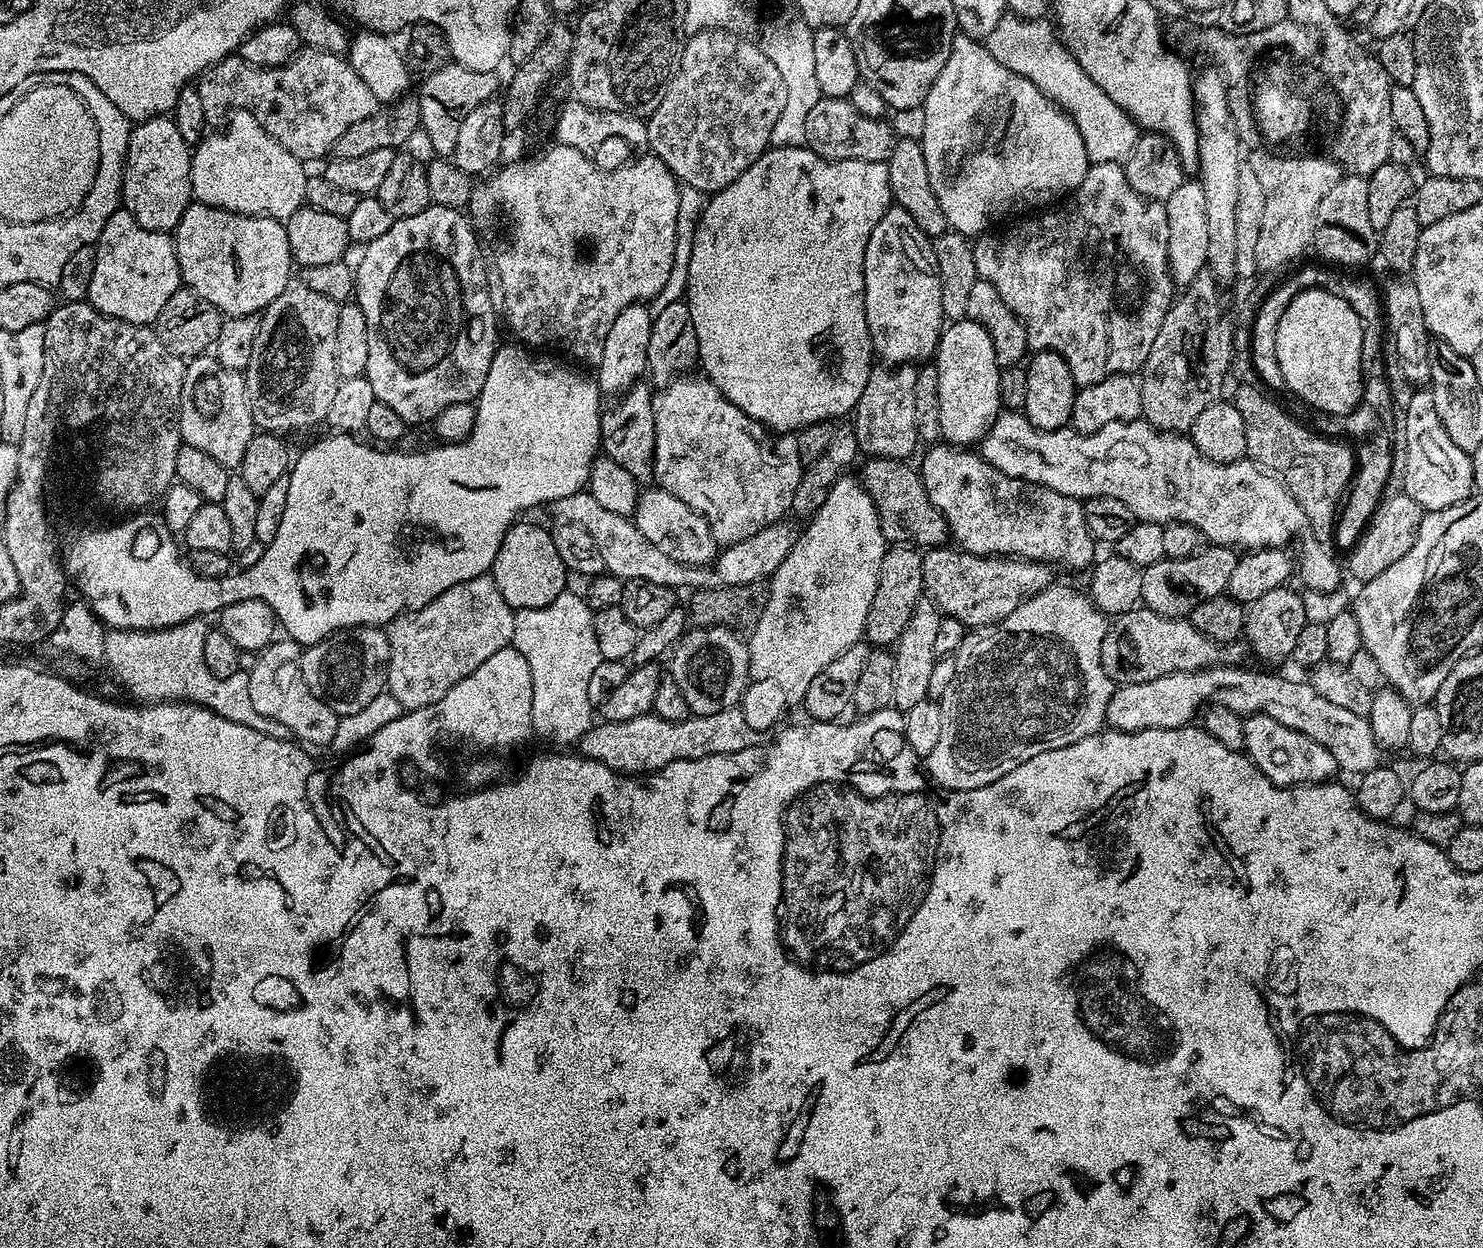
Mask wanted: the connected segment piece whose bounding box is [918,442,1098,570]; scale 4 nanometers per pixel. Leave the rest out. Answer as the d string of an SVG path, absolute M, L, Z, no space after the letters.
M936 442L929 448L932 449L925 454L924 461L918 464L918 471L924 483L924 492L930 498L930 502L934 502L936 509L946 518L951 539L955 541L963 551L974 554L975 556L1007 556L1009 558L1019 558L1022 560L1034 560L1037 564L1055 566L1057 569L1060 567L1085 568L1085 570L1088 570L1093 567L1094 561L1098 556L1098 553L1096 553L1098 542L1090 534L1090 530L1086 526L1086 514L1084 513L1084 506L1081 501L1075 500L1073 496L1058 494L1058 490L1050 490L1046 486L1038 486L1037 484L1026 482L1025 480L1010 478L1010 474L1002 474L1002 470L990 466L990 462L986 462L975 451L959 450L957 447L947 442Z

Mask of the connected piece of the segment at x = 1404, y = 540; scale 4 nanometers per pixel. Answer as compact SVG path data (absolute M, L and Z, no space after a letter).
M1396 490L1393 496L1392 493L1385 495L1374 510L1370 522L1364 528L1364 533L1347 553L1347 575L1349 572L1356 582L1363 582L1370 578L1378 578L1378 574L1382 574L1382 570L1394 566L1394 562L1398 562L1398 558L1403 558L1410 551L1410 546L1414 546L1424 514L1424 508L1418 506L1418 502L1414 502L1414 498L1410 498L1410 494L1406 494L1402 490Z

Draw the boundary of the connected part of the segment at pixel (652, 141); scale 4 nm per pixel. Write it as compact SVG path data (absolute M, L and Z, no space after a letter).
M722 28L693 32L683 41L666 98L658 102L658 110L646 120L651 155L657 156L680 184L689 184L705 194L720 192L736 181L773 143L772 131L788 104L790 89L779 66L770 62L763 48L753 41L752 44L735 36L732 30Z

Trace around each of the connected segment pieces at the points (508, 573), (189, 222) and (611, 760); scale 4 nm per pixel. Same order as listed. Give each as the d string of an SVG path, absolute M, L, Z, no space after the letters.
M517 522L508 529L490 569L492 581L498 586L498 590L502 590L502 598L506 598L506 602L514 610L550 606L550 602L554 602L558 594L566 591L568 573L554 546L551 531L547 527L539 528L536 524L523 522Z
M193 202L182 214L174 239L181 281L225 317L263 313L294 276L288 230L278 220Z
M739 707L718 710L718 714L705 716L689 715L682 722L666 722L666 718L655 714L639 716L626 722L593 723L592 728L578 742L579 755L590 758L594 762L602 762L607 768L613 768L618 774L651 774L661 768L670 766L670 762L679 760L697 760L714 754L734 754L738 750L746 750L757 743L758 733L746 722L743 711Z

